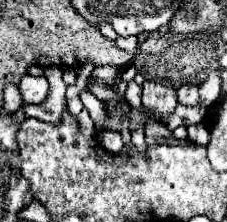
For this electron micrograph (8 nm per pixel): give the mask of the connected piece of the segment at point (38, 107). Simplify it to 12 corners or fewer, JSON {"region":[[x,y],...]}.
{"region":[[44,68],[50,83],[47,99],[27,104],[27,116],[49,124],[61,124],[67,106],[63,70]]}

